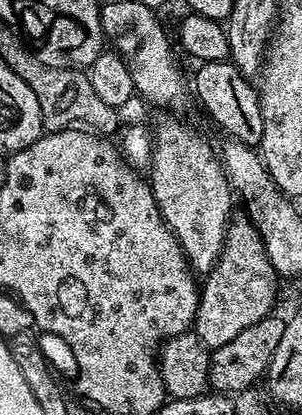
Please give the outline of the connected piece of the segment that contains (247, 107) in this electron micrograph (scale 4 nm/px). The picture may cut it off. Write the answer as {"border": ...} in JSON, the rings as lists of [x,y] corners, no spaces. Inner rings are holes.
{"border":[[[204,61],[197,66],[192,81],[192,93],[198,96],[202,109],[226,132],[225,136],[231,141],[239,141],[251,147],[261,146],[264,135],[264,115],[260,107],[258,90],[252,84],[251,78],[246,77],[231,63],[225,61]]]}

